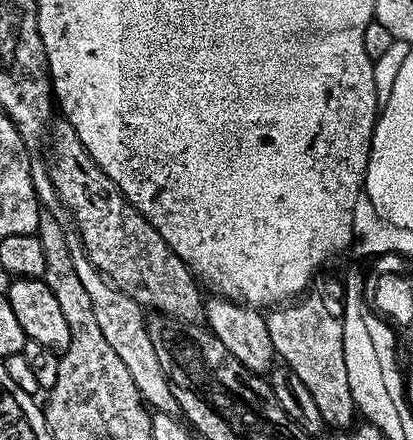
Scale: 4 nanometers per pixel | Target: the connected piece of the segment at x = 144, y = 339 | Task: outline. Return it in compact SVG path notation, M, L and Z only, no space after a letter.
M74 229L67 231L67 244L69 253L73 253L73 265L77 269L77 277L81 285L89 292L89 301L93 304L93 313L97 316L97 326L105 336L105 341L121 357L125 369L129 369L129 377L133 377L133 385L137 385L139 396L144 404L156 412L178 416L180 414L177 401L173 397L173 389L167 380L165 369L161 369L161 361L157 361L157 352L153 349L153 341L149 341L149 329L147 328L147 315L145 309L133 297L121 293L110 281L102 275L89 261L89 257L83 254L83 242L79 240L79 234Z

